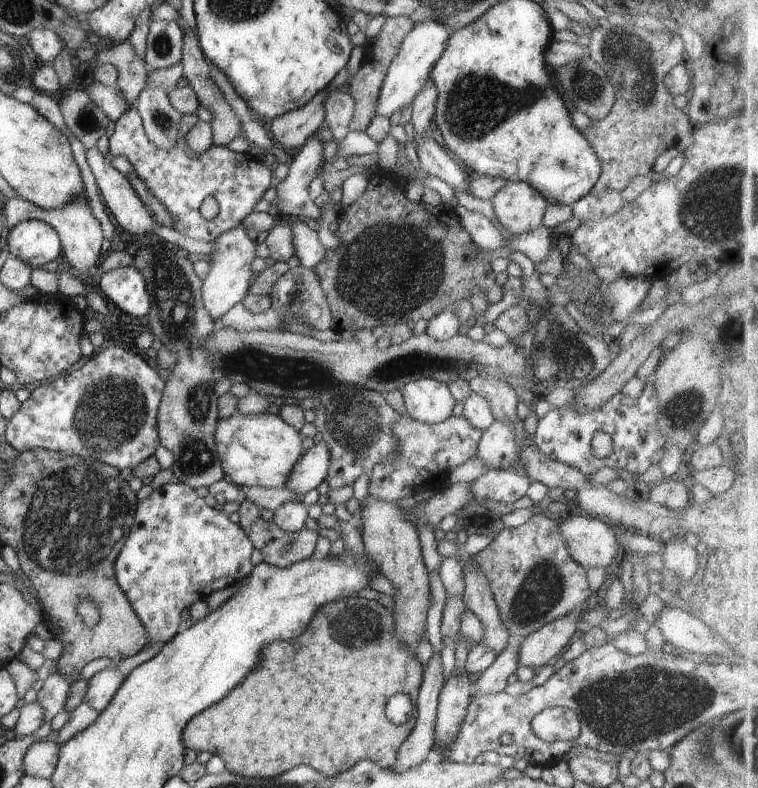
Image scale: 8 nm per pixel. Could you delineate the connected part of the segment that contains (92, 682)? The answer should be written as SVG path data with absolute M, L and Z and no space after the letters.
M108 668L94 674L88 680L89 688L84 701L98 713L102 713L126 678L127 676L122 675L118 668Z

